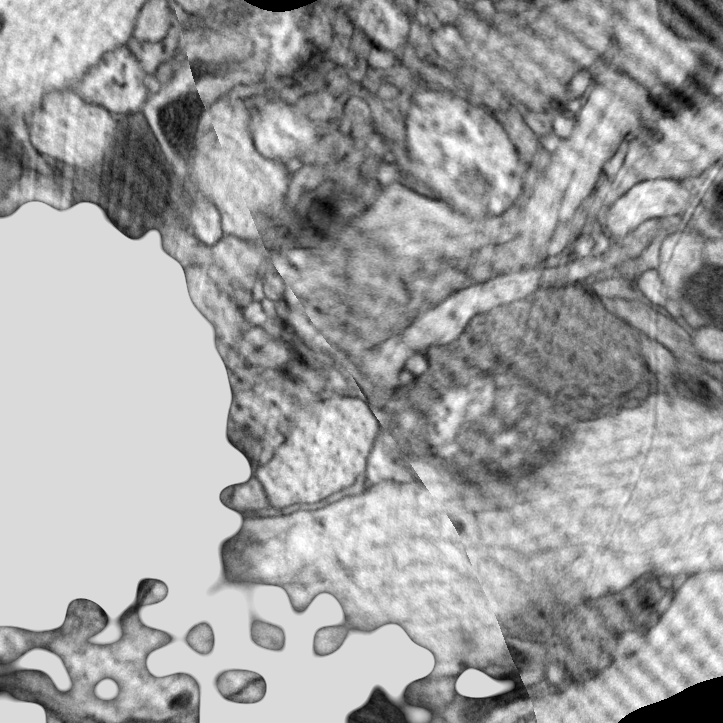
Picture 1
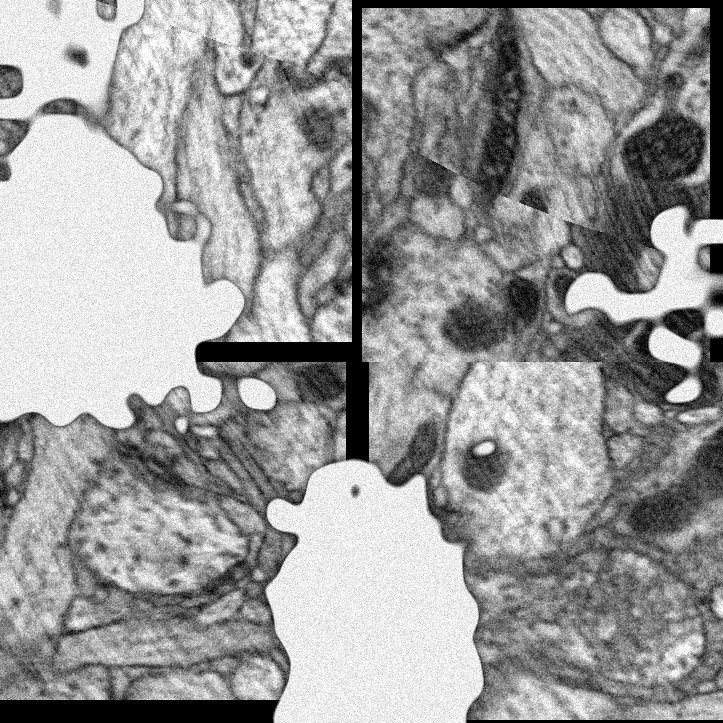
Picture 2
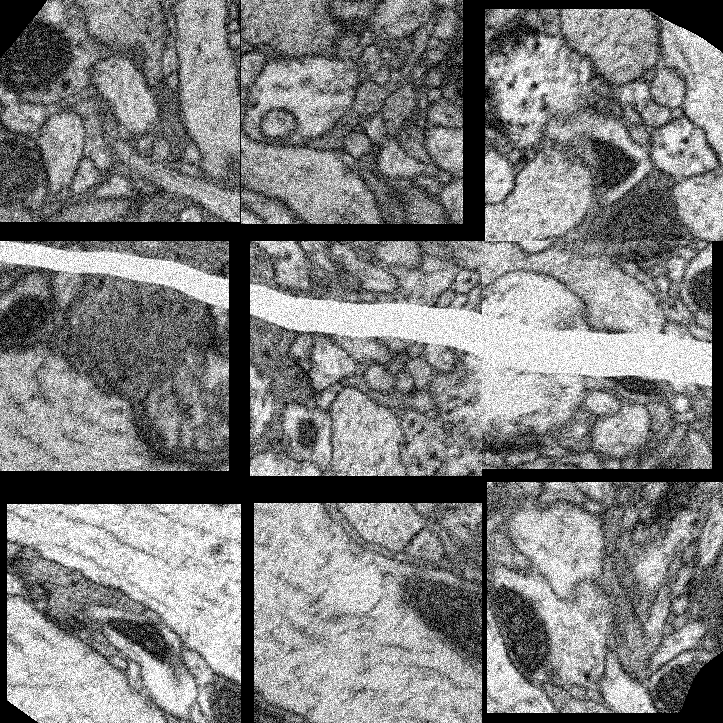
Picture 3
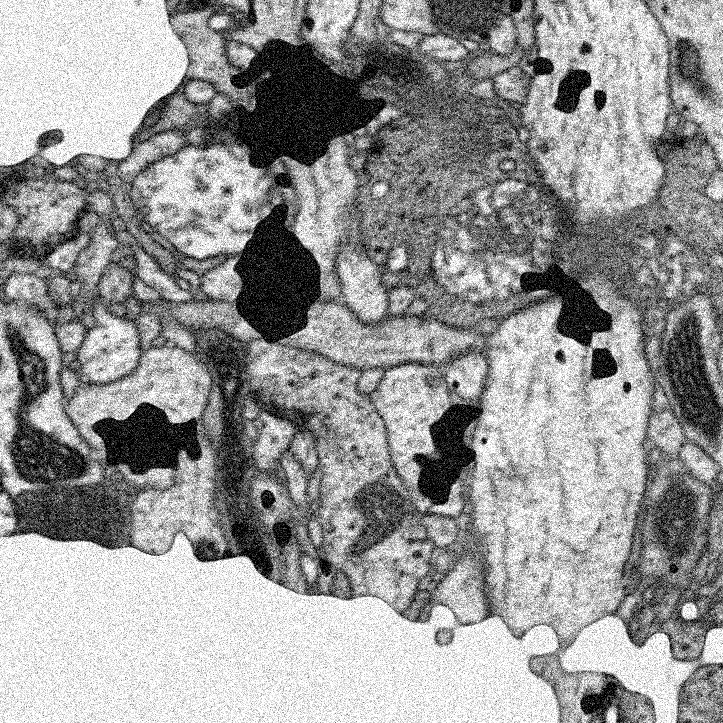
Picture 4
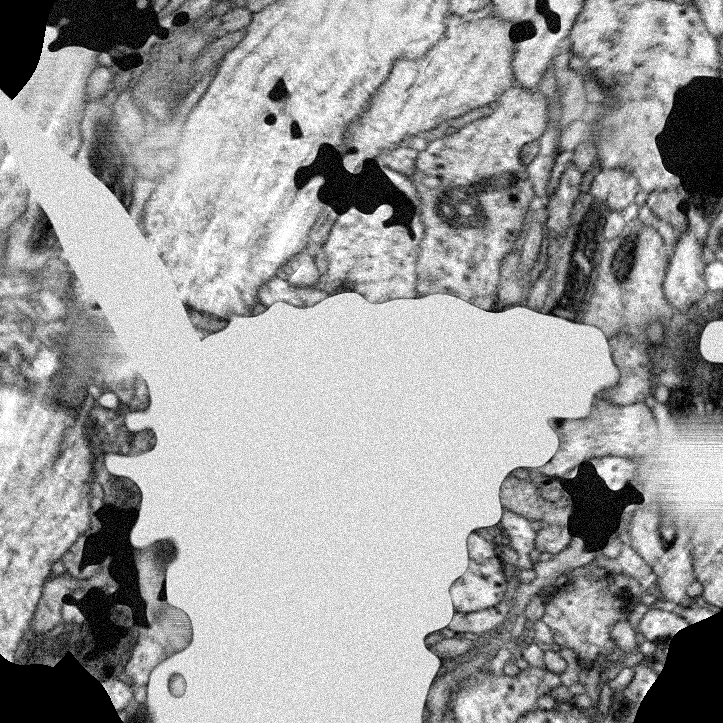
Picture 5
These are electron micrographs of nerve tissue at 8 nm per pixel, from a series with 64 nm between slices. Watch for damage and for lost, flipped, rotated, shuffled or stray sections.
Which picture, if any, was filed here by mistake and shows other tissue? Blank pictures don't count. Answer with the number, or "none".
none

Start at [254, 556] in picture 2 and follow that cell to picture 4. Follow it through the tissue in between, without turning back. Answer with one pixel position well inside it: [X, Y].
[131, 165]

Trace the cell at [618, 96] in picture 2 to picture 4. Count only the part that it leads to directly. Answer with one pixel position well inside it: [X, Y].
[168, 393]

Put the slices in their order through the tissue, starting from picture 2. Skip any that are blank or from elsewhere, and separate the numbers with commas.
2, 5, 4, 1, 3

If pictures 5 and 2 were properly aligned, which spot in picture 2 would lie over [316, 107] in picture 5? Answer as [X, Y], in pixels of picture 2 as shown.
[152, 153]

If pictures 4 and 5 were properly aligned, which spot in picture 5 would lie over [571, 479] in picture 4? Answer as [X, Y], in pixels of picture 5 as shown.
[238, 164]

